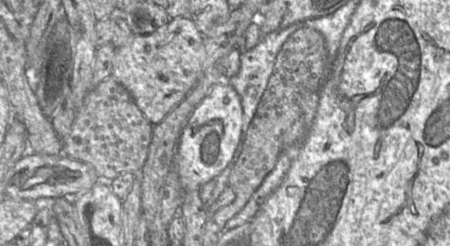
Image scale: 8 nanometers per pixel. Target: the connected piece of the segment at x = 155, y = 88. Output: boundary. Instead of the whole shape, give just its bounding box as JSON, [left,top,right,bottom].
[112,16,205,125]

